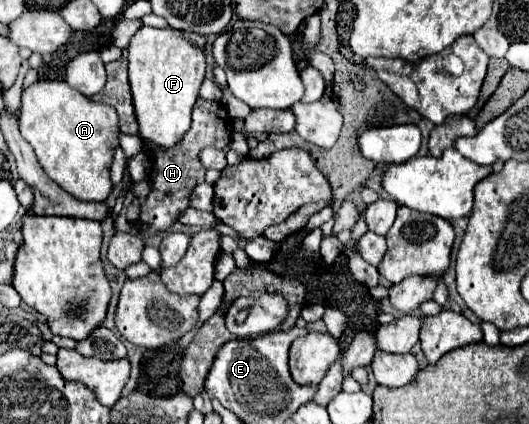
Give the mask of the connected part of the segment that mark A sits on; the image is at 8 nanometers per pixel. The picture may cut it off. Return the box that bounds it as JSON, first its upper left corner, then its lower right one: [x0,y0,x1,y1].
[20,80,120,202]

